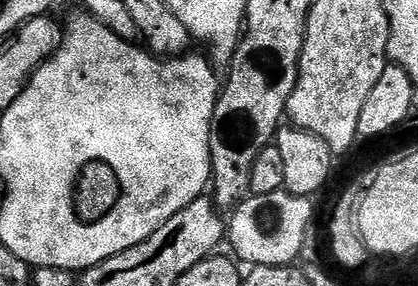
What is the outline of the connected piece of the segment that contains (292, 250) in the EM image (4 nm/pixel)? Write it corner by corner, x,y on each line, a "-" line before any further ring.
285,191
272,195
247,196
228,217
228,245
230,241
231,247
234,248
233,256
239,262
247,261
247,266
250,267
256,265
293,266
297,262
294,260
301,255
302,248
306,245
306,232
309,231
310,220
314,217
314,203
311,198
292,195

